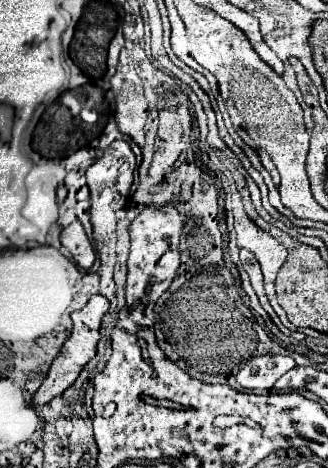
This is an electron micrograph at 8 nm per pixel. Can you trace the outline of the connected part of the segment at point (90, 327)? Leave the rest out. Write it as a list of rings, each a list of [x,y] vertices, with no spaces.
[[[93,295],[89,299],[89,303],[81,309],[81,311],[75,311],[71,315],[73,319],[73,331],[71,335],[65,339],[63,343],[63,349],[61,353],[55,357],[55,361],[51,363],[51,369],[43,381],[43,385],[35,391],[33,395],[33,405],[47,405],[53,397],[61,395],[67,387],[71,387],[75,383],[75,379],[79,377],[81,369],[95,357],[97,353],[97,341],[99,341],[99,327],[101,327],[101,319],[103,315],[109,311],[109,301],[103,297],[103,295]]]

